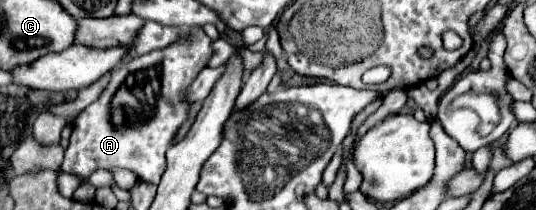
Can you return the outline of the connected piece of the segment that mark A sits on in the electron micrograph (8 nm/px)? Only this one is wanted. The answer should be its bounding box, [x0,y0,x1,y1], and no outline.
[62,30,212,184]

